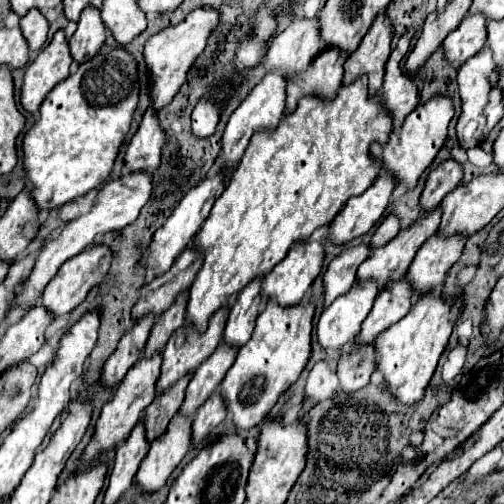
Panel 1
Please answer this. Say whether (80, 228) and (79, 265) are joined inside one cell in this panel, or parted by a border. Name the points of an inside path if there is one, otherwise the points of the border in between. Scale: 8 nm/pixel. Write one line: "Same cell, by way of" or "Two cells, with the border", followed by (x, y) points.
Two cells, with the border (41, 295), (44, 288), (54, 278), (60, 266), (66, 260), (70, 260), (70, 258), (77, 256), (86, 248), (92, 247), (98, 242)

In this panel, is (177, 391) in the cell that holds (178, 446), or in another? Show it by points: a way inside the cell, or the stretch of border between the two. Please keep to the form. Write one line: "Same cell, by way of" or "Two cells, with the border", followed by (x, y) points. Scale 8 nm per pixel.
Two cells, with the border (150, 444), (156, 438), (159, 438), (160, 436), (162, 436), (164, 432), (166, 432), (170, 420), (172, 420), (172, 418), (178, 413)

